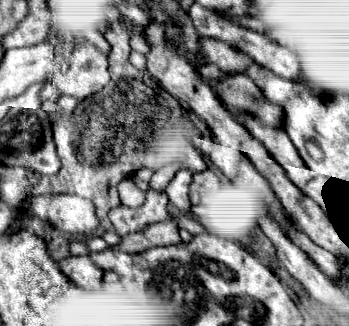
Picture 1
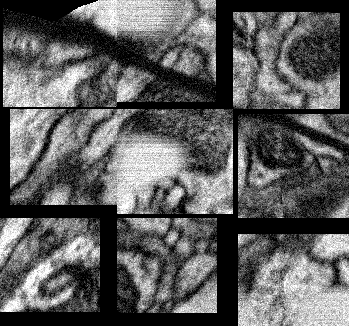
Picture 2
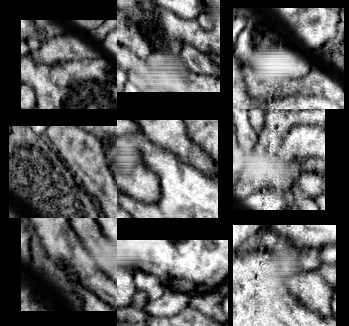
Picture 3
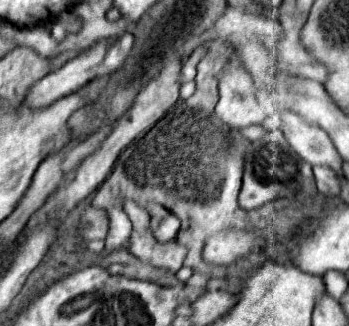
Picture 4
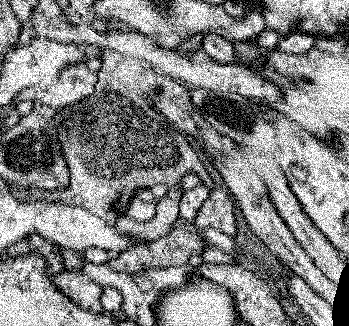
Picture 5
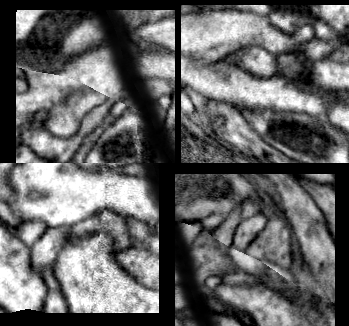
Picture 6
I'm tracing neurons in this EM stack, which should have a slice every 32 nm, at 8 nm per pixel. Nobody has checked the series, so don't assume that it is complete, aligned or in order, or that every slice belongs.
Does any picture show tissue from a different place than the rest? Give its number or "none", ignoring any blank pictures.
none

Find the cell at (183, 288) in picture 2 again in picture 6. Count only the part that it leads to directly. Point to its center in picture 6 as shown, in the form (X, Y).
(147, 269)

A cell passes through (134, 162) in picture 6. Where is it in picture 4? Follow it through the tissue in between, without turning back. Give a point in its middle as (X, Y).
(271, 170)

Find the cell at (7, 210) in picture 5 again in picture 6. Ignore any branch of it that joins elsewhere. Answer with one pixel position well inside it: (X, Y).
(51, 189)

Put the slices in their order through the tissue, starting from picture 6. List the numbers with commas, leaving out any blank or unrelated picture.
6, 5, 3, 1, 4, 2

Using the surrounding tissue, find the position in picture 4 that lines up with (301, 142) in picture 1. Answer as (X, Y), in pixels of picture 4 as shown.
(24, 172)

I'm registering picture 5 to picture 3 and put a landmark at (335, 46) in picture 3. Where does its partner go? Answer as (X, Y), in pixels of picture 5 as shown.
(95, 104)

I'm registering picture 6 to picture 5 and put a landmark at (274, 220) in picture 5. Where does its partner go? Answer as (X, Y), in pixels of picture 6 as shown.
(330, 249)

